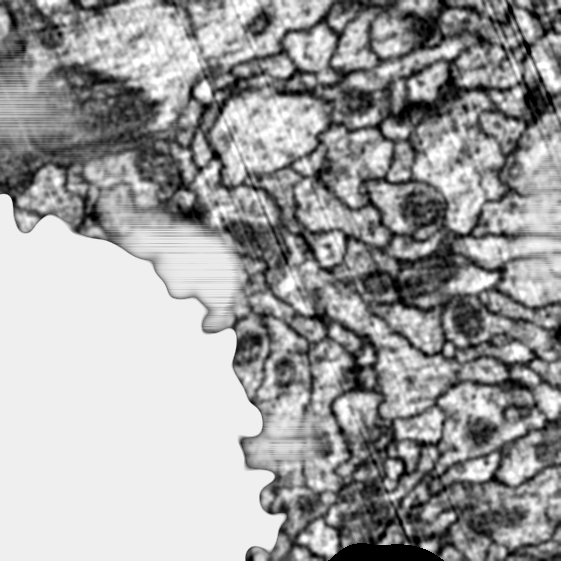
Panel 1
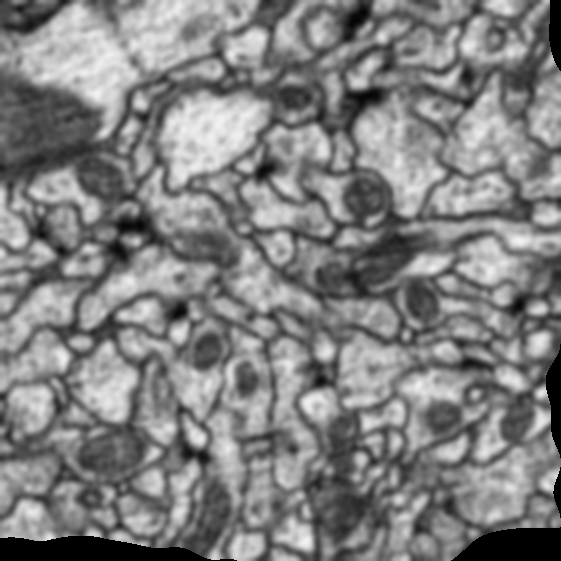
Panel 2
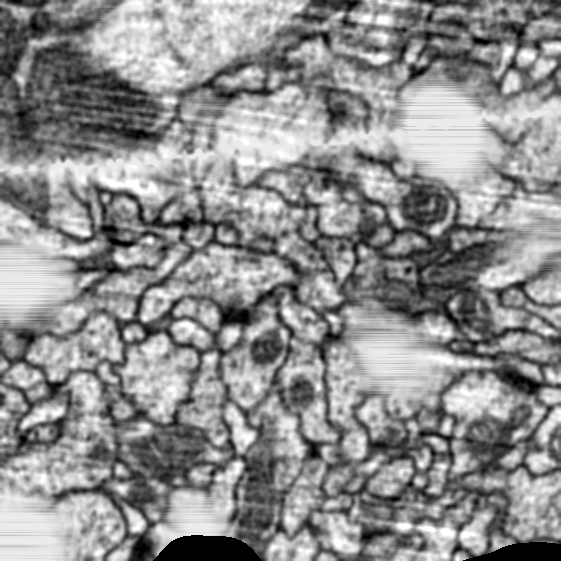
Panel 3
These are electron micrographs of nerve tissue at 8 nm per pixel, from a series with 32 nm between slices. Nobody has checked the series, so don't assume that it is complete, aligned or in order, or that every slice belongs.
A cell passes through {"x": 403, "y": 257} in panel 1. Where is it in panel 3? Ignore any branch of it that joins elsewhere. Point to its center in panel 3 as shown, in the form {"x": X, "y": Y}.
{"x": 407, "y": 243}

